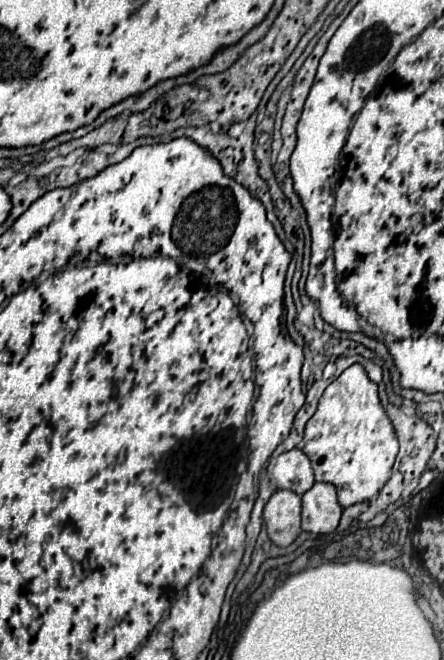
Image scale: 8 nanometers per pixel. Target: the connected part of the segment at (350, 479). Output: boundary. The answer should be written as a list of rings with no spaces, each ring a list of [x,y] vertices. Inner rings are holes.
[[[360,364],[346,368],[322,394],[316,414],[308,420],[302,452],[310,458],[316,482],[336,486],[338,502],[346,508],[370,500],[388,482],[398,440],[388,414],[384,412],[378,386],[366,376]]]

